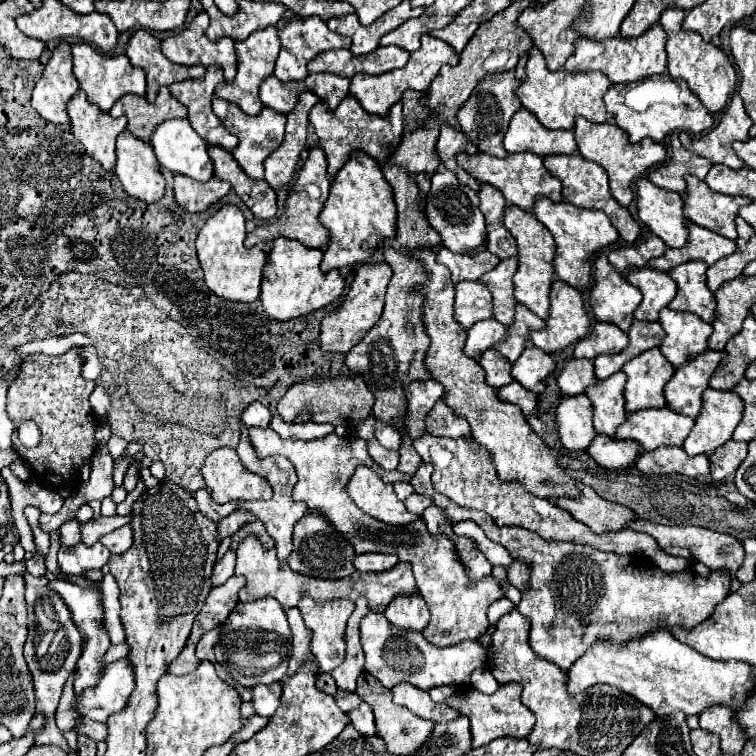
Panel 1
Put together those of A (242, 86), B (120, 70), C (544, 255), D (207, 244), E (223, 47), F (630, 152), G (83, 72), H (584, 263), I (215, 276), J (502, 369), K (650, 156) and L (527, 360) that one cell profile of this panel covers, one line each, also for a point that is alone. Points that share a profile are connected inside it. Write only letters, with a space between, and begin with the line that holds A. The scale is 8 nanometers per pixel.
A
B G
C
D I
E
F K
H
J
L

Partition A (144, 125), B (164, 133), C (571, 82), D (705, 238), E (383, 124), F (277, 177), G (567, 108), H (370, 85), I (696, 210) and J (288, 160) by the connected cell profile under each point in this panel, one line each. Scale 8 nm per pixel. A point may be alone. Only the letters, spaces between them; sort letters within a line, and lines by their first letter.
A
B
C G
D
E
F J
H
I

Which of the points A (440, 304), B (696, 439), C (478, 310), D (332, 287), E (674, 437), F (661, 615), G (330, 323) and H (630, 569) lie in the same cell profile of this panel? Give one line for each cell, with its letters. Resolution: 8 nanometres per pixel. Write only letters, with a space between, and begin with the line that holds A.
A
B
C
D
E
F H
G

